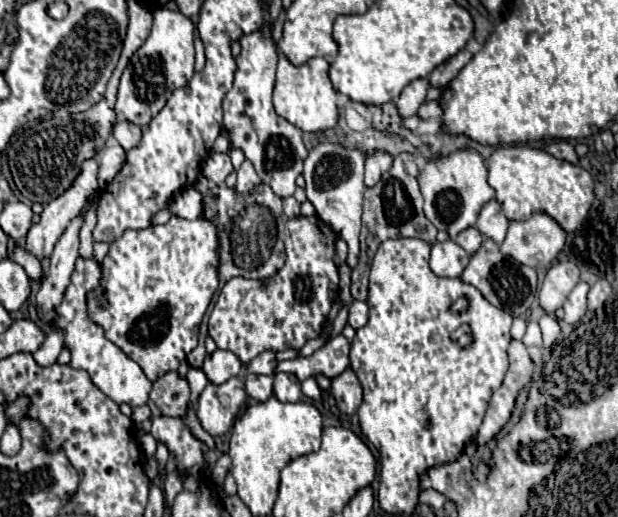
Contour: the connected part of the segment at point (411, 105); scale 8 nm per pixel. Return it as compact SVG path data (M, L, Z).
M416 79L416 81L408 83L404 87L404 91L400 93L398 101L394 101L396 103L396 109L398 109L398 115L404 117L404 119L416 115L418 107L424 103L424 97L426 97L428 87L430 85L426 83L426 79Z

